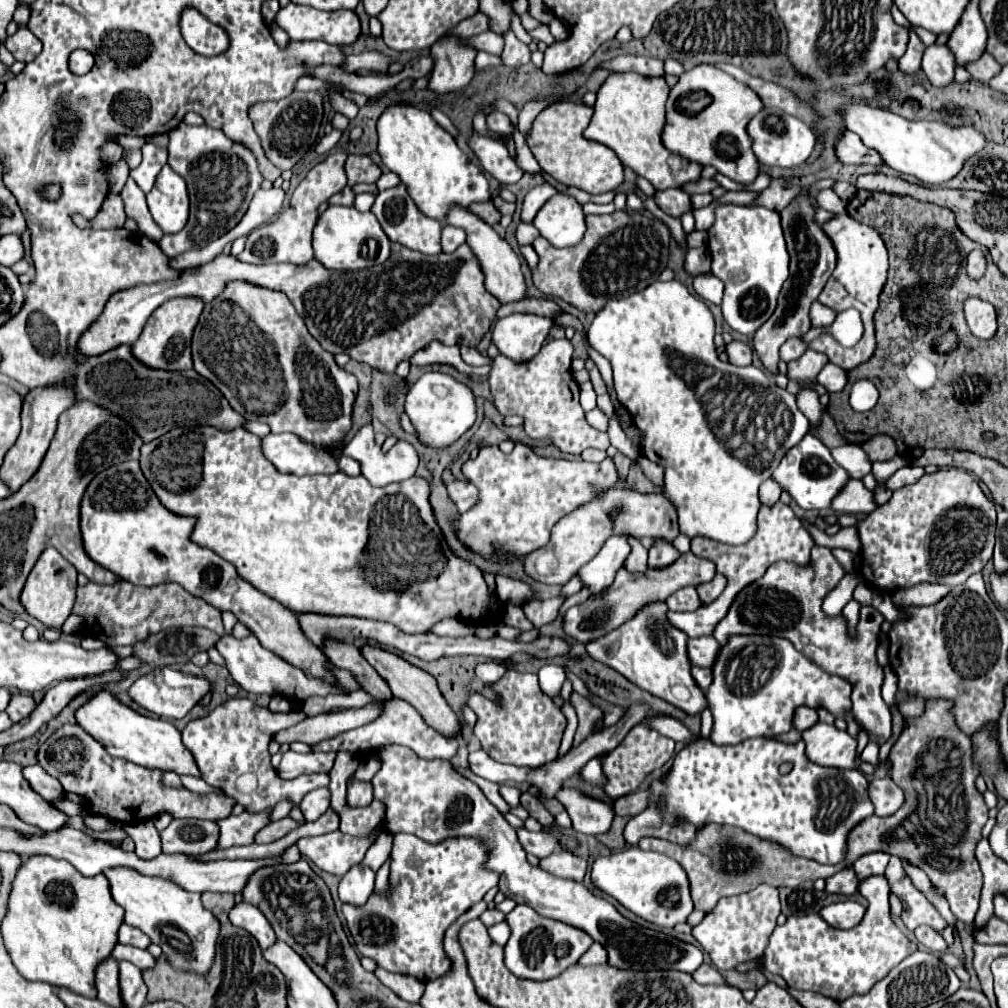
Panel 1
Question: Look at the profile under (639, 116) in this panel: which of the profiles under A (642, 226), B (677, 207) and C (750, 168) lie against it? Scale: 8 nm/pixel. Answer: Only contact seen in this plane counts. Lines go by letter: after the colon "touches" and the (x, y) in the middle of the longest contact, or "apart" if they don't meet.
A: apart
B: touches (668, 188)
C: touches (662, 141)

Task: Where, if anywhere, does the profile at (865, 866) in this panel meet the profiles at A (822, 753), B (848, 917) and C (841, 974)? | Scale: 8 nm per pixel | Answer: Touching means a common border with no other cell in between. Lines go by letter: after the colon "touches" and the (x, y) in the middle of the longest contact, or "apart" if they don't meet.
A: apart
B: apart
C: touches (871, 876)

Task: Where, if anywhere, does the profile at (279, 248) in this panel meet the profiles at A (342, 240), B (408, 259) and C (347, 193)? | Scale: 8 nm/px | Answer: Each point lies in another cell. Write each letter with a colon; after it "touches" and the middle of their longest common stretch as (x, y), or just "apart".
A: touches (311, 236)
B: touches (273, 263)
C: touches (336, 192)

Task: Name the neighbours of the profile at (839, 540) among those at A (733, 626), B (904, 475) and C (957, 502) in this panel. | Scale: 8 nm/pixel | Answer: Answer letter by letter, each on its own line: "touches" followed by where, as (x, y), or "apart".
A: touches (823, 546)
B: apart
C: touches (859, 539)

